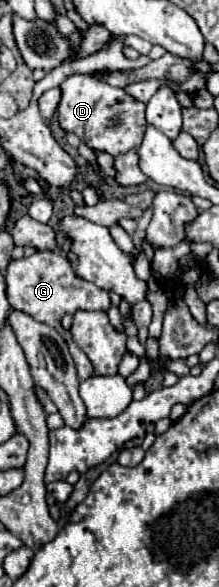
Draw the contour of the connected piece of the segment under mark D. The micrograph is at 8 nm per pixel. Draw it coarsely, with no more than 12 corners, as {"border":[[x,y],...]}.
{"border":[[92,75],[60,85],[58,121],[112,157],[136,149],[144,103]]}

